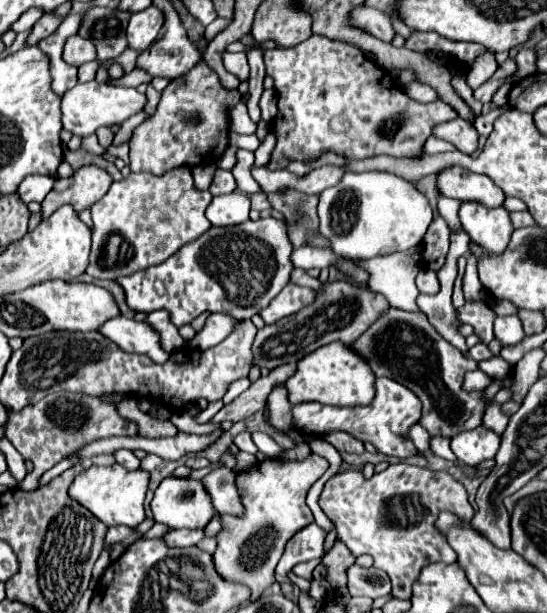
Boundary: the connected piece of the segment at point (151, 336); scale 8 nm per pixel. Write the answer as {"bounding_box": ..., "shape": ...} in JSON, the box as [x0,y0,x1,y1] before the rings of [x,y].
{"bounding_box":[98,315,170,363],"shape":[[[120,315],[114,317],[112,321],[106,321],[98,331],[112,343],[116,343],[122,351],[144,353],[156,363],[164,363],[170,357],[168,353],[162,351],[158,343],[158,333],[148,323],[126,319]]]}

